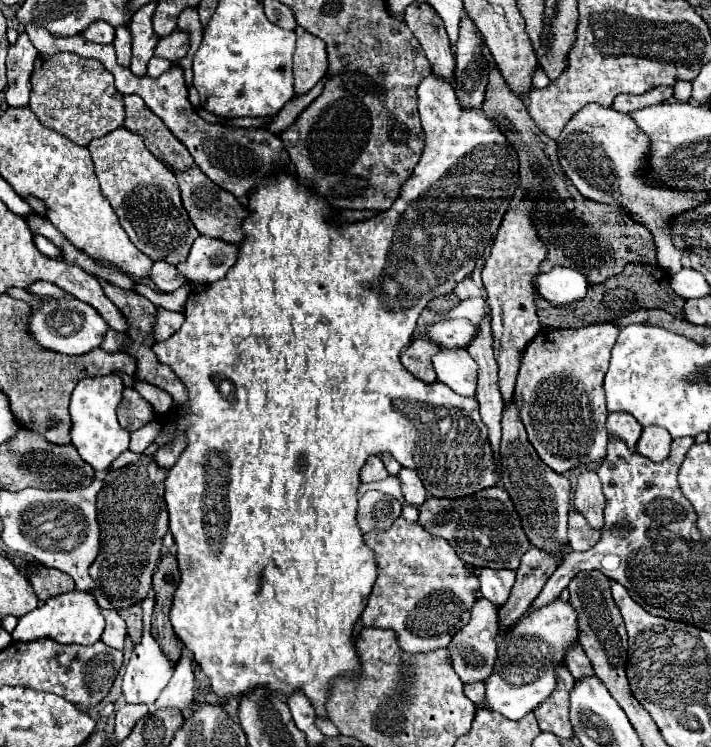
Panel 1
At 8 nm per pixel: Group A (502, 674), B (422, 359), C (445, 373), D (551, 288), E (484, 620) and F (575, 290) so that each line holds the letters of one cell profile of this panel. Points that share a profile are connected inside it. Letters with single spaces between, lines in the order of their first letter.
A
B
C
D F
E

